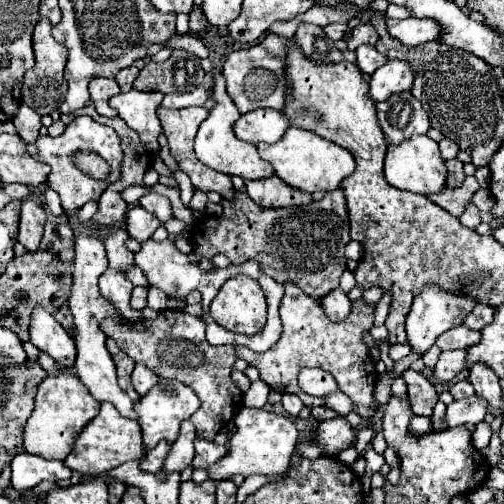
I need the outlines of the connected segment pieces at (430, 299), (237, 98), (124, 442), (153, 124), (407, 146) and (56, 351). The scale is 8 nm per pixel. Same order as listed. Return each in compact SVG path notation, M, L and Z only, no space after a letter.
M426 284L422 288L422 292L414 298L412 310L406 318L406 334L408 334L408 342L414 350L418 352L426 352L440 334L444 334L446 330L462 324L464 316L476 306L476 300L464 294L454 294L454 292L446 292L436 284Z
M268 34L262 42L240 48L230 52L224 62L222 76L226 80L226 92L238 106L242 114L256 110L256 108L284 108L284 94L286 94L286 78L284 78L284 56L286 56L286 38Z
M102 402L100 414L92 418L76 436L72 452L66 456L64 464L70 470L76 470L84 476L98 476L128 460L140 460L142 452L144 452L144 446L142 446L142 436L140 436L140 424L136 420L120 416L118 410L110 402Z
M130 90L126 94L118 94L110 100L110 106L118 110L120 118L140 134L144 144L152 152L158 152L158 134L162 132L156 108L160 106L164 94L162 92L140 92L140 90Z
M412 136L404 142L388 144L386 152L386 162L384 162L384 176L388 184L400 188L400 190L410 190L416 194L432 194L444 190L446 184L446 166L438 150L438 142L430 140L428 136Z
M34 306L30 316L30 342L48 352L60 366L74 366L76 346L72 336L42 306Z

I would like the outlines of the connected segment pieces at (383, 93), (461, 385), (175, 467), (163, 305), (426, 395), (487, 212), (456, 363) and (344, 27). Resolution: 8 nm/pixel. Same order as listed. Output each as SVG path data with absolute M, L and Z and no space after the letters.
M388 60L388 64L380 66L370 80L370 92L368 96L374 102L386 100L390 94L410 90L414 82L412 66L404 60Z
M462 380L462 382L456 382L456 384L450 386L450 394L452 394L456 400L462 400L462 398L474 396L474 386L472 386L468 380Z
M184 420L180 426L180 436L172 444L172 452L168 454L168 460L164 462L166 472L182 472L188 468L194 460L194 440L196 440L196 428L190 420Z
M150 286L148 306L154 308L154 310L166 310L166 308L168 308L168 294L162 292L162 290L156 288L156 286Z
M406 370L402 378L408 384L408 400L410 400L412 412L416 416L432 416L434 404L438 402L438 392L434 384L416 370Z
M480 188L480 190L476 190L474 196L472 196L472 202L480 208L480 216L482 216L482 220L484 220L484 222L492 222L492 218L494 218L492 206L496 204L496 200L494 200L494 196L490 194L490 190L488 190L488 188Z
M466 350L442 352L438 364L434 366L434 376L442 382L450 382L466 366Z
M336 22L336 24L328 24L326 28L324 28L324 32L328 34L328 38L330 40L334 40L334 42L338 42L338 40L342 40L346 34L348 34L348 24L344 24L344 22Z

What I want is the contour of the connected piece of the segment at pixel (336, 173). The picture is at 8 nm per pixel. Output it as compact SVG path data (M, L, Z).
M298 126L288 128L288 132L282 136L276 144L258 144L258 154L272 164L276 176L280 176L288 186L298 188L302 192L332 192L340 186L340 182L354 170L356 162L354 156L348 154L346 148L328 142L314 132L302 130Z

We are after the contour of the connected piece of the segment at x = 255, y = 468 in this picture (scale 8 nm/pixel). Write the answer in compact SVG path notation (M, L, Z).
M242 408L234 416L236 430L230 438L230 450L224 458L220 458L212 468L208 468L212 480L226 480L234 474L250 476L250 474L284 474L288 470L290 458L298 444L298 428L288 414L278 414L272 410L258 408Z

